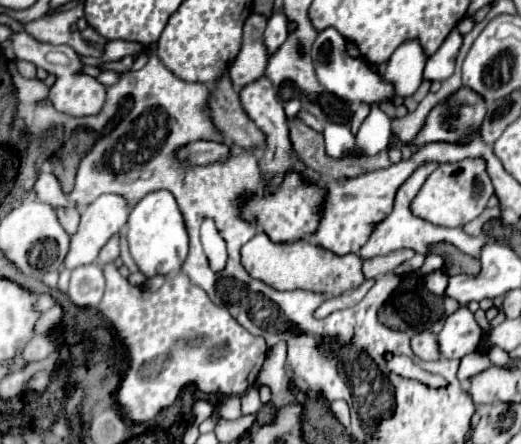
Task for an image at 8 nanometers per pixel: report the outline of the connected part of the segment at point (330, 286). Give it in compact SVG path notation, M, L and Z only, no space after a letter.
M257 232L243 248L241 248L241 262L245 270L269 284L275 290L311 290L319 294L339 296L345 290L353 290L363 284L363 272L361 272L361 258L357 254L345 254L337 256L333 252L327 252L325 248L319 248L311 244L309 240L297 240L297 242L273 242L265 232Z

